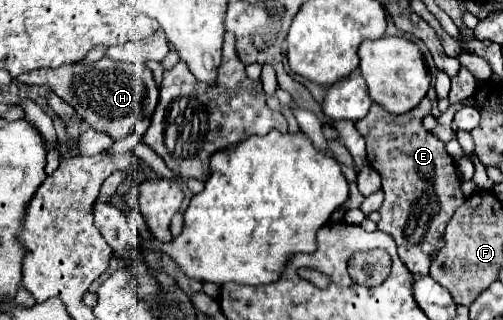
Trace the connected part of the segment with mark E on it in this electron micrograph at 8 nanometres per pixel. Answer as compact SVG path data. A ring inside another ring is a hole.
M424 99L408 113L392 115L378 105L370 107L370 113L356 123L358 133L366 141L368 163L382 177L382 191L386 199L380 207L378 229L394 237L402 263L414 275L428 275L430 263L442 247L442 233L466 199L460 185L454 159L446 153L444 143L424 129L422 117L430 113L430 101Z

